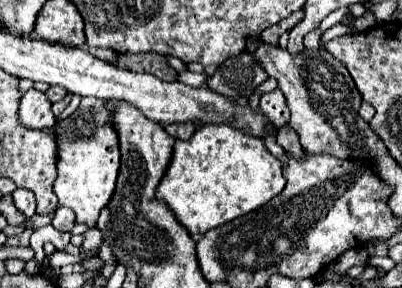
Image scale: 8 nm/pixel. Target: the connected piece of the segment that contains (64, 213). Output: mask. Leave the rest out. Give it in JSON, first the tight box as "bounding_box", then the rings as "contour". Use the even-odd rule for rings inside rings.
{"bounding_box":[53,207,75,231],"contour":[[[59,207],[53,217],[53,227],[59,231],[71,231],[75,225],[75,213],[67,207]]]}

